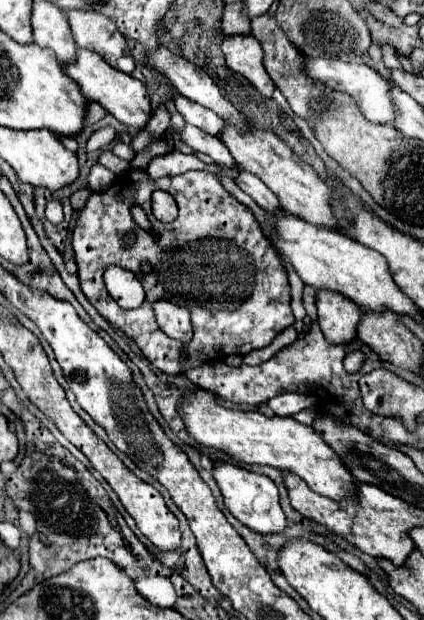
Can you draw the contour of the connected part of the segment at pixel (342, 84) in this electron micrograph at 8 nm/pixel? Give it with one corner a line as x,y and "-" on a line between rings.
308,56
308,58
302,58
302,70
306,72
306,76
320,80
328,88
336,92
346,92
352,98
356,98
356,104
360,106
360,110
370,122
380,122
380,124
392,122
392,102
388,98
388,84
384,84
384,78
376,70
372,70
370,66
364,66
364,62
342,62
338,58

